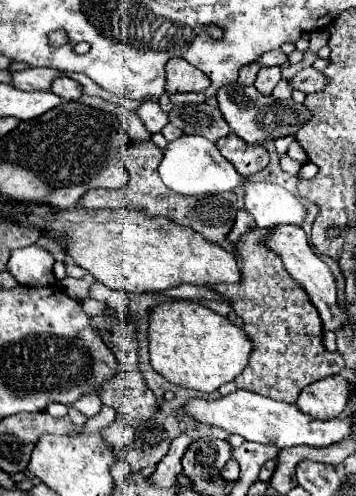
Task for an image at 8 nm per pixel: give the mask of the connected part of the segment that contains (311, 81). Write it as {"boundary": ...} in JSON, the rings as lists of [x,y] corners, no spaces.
{"boundary":[[[306,67],[306,69],[298,71],[298,73],[290,79],[292,89],[302,91],[302,93],[316,93],[316,91],[324,89],[326,83],[328,83],[328,79],[322,75],[322,71],[316,71],[316,69],[312,69],[312,67]]]}

